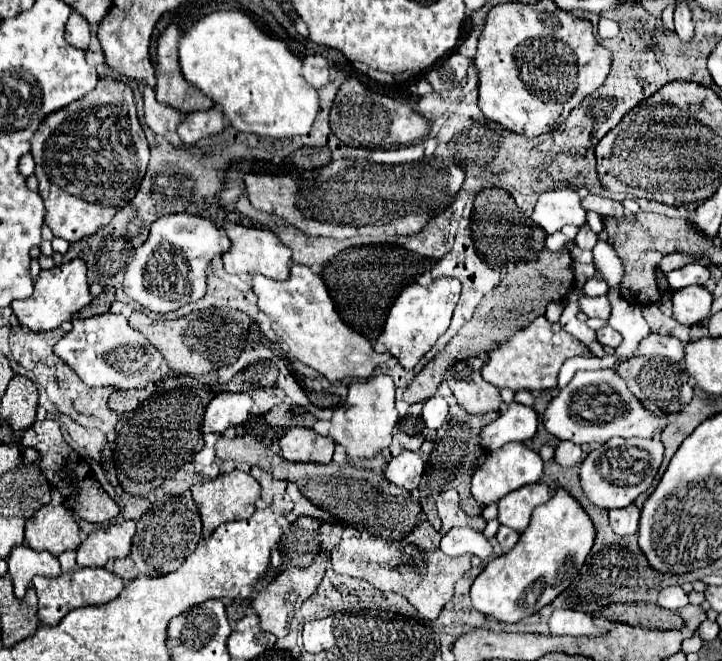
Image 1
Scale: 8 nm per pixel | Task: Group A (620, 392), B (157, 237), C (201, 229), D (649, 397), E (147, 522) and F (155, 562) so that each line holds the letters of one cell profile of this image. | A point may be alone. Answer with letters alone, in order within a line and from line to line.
A
B C
D
E F

